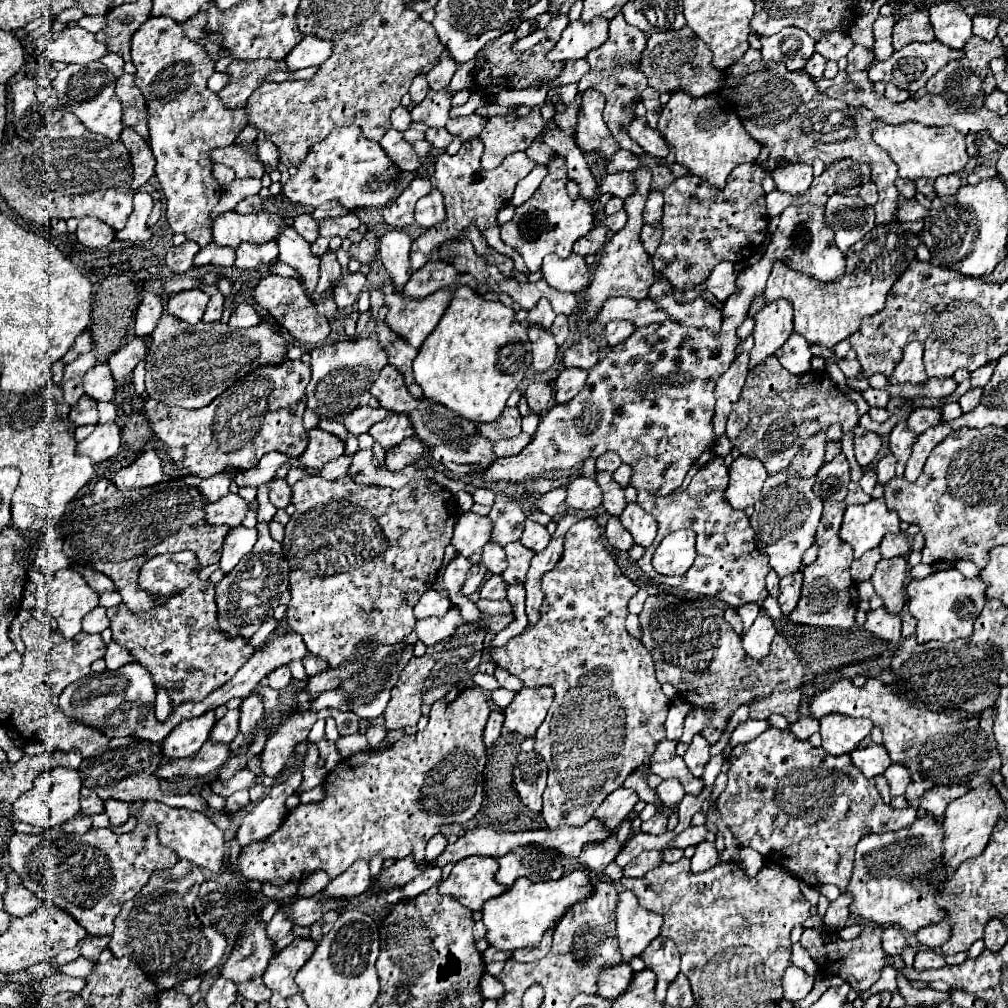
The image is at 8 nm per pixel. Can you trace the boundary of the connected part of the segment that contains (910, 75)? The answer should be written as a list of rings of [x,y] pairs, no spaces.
[[[933,40],[933,42],[913,42],[897,52],[891,54],[889,60],[883,60],[883,62],[875,62],[869,66],[869,80],[873,82],[893,82],[897,88],[903,88],[907,92],[917,92],[919,88],[923,88],[927,84],[927,80],[931,76],[935,76],[937,70],[941,70],[945,64],[949,64],[951,60],[955,58],[961,58],[963,56],[963,50],[951,50],[947,46],[943,46],[941,42]]]

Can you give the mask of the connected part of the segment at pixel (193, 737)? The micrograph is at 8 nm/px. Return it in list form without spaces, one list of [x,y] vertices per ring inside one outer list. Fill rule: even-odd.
[[[205,712],[199,718],[185,720],[163,740],[161,752],[165,760],[177,760],[177,758],[191,758],[197,754],[197,750],[207,742],[211,728],[215,724],[215,712]]]

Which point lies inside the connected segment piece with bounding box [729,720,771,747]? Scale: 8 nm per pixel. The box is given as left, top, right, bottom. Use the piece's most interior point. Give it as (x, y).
(751, 729)

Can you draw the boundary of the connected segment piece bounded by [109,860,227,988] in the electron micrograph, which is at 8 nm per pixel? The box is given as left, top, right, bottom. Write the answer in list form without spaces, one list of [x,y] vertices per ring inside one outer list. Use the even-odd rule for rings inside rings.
[[[179,860],[173,868],[155,872],[141,892],[125,902],[115,918],[115,932],[111,934],[109,950],[117,958],[133,956],[159,988],[173,988],[191,976],[203,976],[215,968],[223,958],[227,942],[217,930],[205,928],[193,912],[193,902],[203,880],[201,868],[189,860]],[[163,924],[167,926],[167,932],[157,932],[155,928]]]

